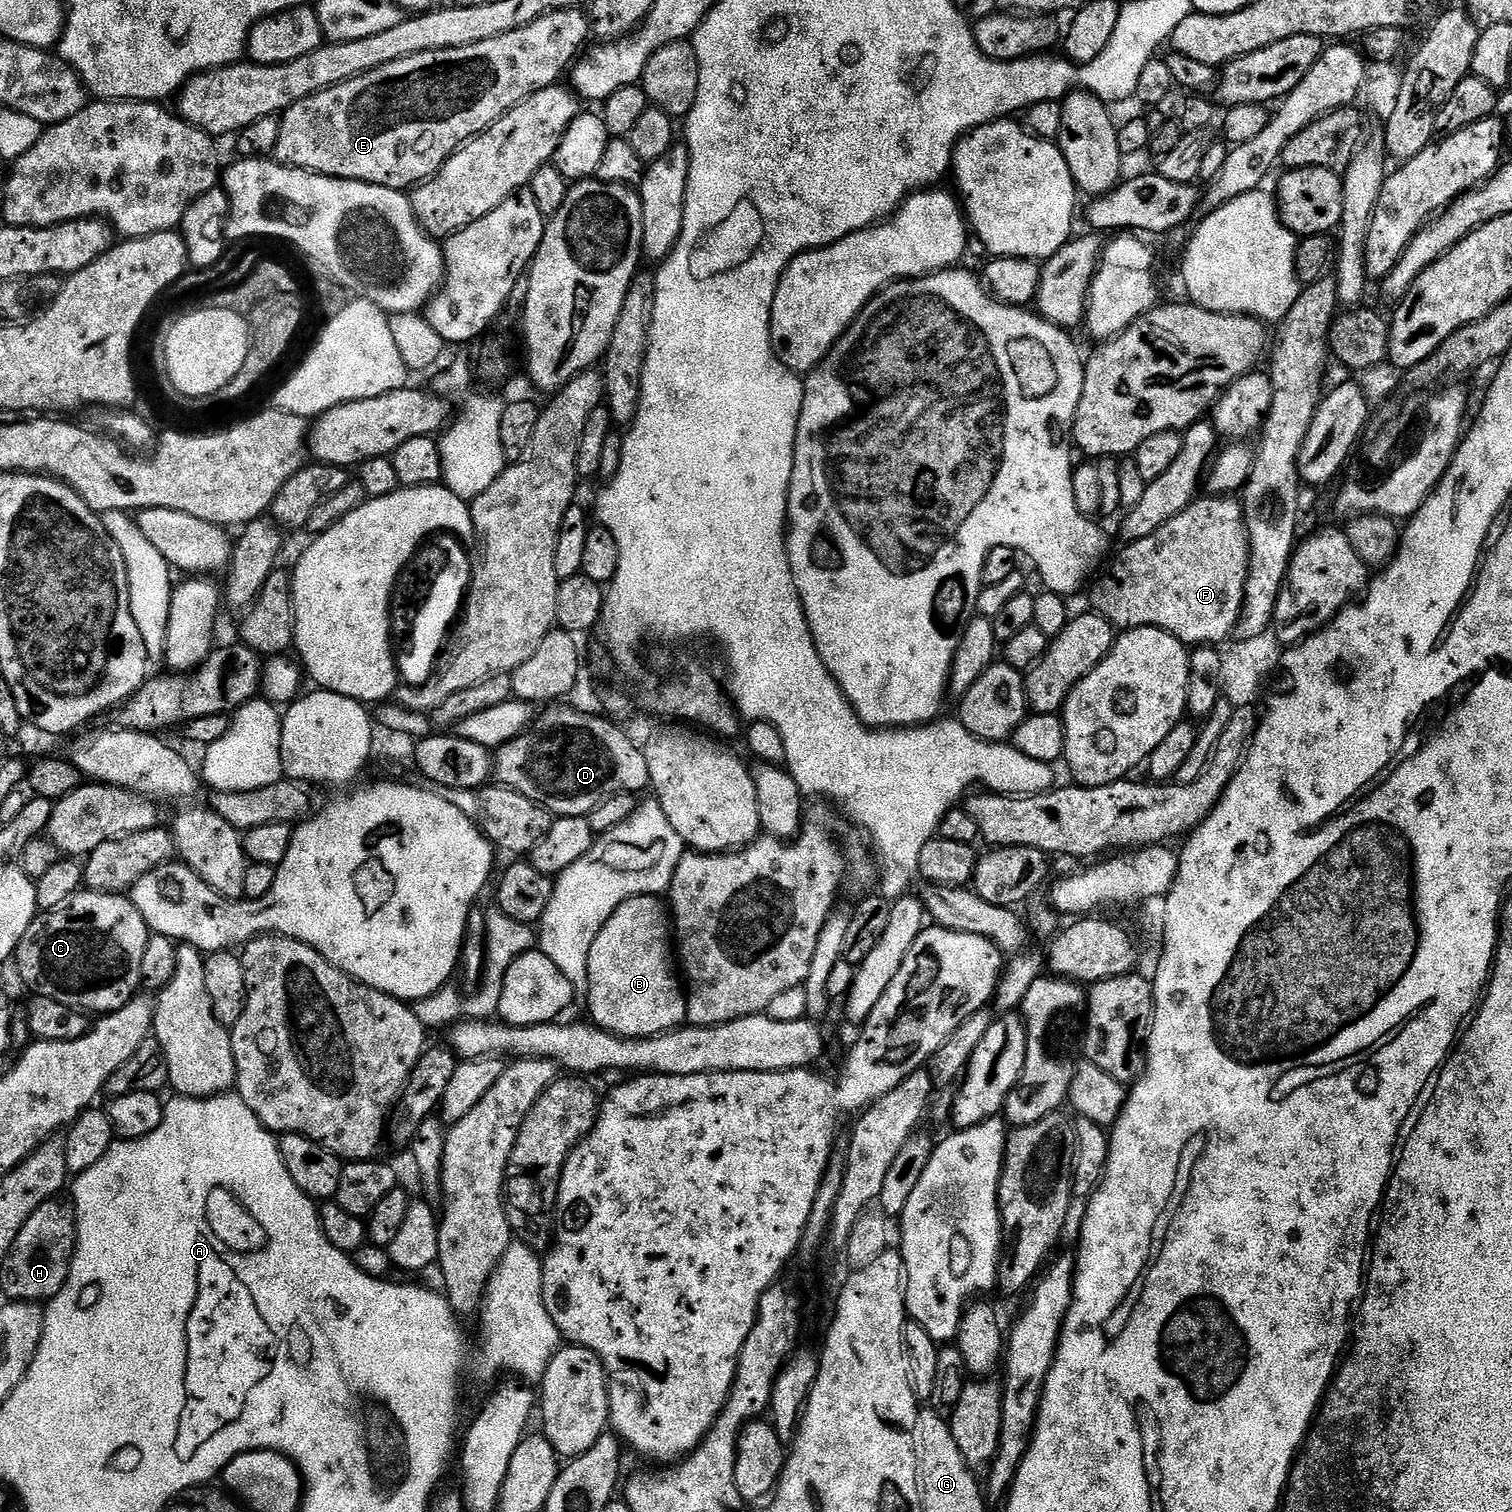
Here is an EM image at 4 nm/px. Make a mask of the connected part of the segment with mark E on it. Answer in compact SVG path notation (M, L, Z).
M567 8L546 14L534 22L522 26L522 30L510 30L510 34L502 34L498 38L486 38L486 42L474 42L470 46L454 46L446 50L419 52L410 54L406 58L398 58L398 62L386 62L386 66L378 66L358 78L350 78L338 86L330 86L326 90L315 92L310 98L302 98L302 102L294 102L294 106L290 106L280 116L280 133L274 159L279 164L287 164L289 168L305 168L307 172L317 172L320 176L336 176L339 180L357 180L374 186L411 190L416 185L432 179L436 171L452 157L453 152L457 152L475 136L483 134L494 122L498 122L498 118L502 118L514 106L518 106L523 100L530 98L530 94L543 88L553 87L559 81L556 79L564 71L565 75L573 67L574 61L581 55L585 45L589 43L589 41L587 42L588 36L590 37L589 13L579 8Z

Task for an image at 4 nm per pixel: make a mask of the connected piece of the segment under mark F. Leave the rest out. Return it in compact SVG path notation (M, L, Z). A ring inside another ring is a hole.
M1208 494L1208 497L1193 500L1190 507L1166 522L1166 526L1158 526L1154 534L1146 534L1146 538L1134 540L1123 545L1120 557L1107 565L1106 571L1095 581L1096 589L1092 592L1092 600L1095 611L1105 616L1111 622L1112 627L1117 630L1127 630L1130 628L1160 628L1164 632L1169 632L1174 638L1181 640L1185 646L1220 646L1223 640L1232 640L1236 623L1242 614L1242 602L1246 594L1246 580L1252 562L1252 541L1248 536L1248 524L1244 521L1244 506L1239 499L1228 494Z

